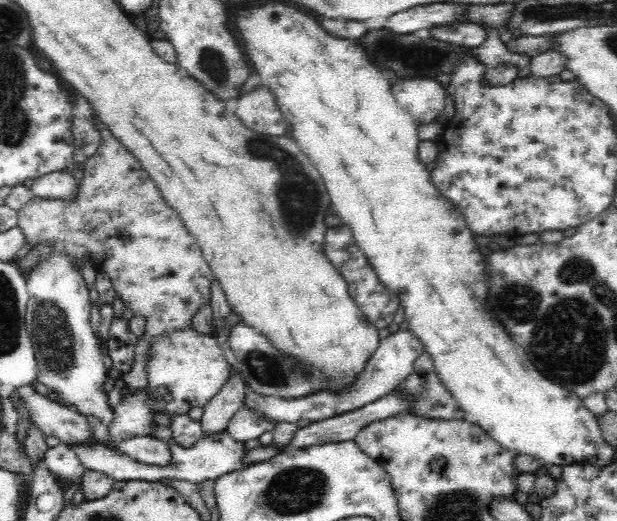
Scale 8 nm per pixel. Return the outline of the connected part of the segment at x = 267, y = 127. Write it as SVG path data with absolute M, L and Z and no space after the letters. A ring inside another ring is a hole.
M264 85L238 97L235 114L242 124L258 134L282 137L286 135L287 122L283 118L274 94Z

